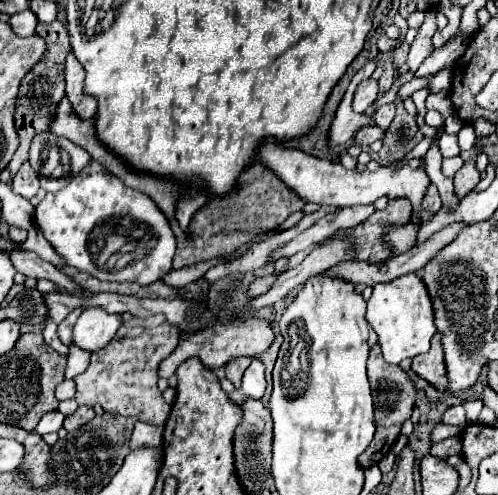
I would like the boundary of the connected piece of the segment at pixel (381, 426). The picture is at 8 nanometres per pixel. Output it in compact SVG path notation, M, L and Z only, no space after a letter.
M376 343L370 349L370 357L368 357L368 379L370 379L370 387L372 387L372 395L374 395L374 405L376 405L376 435L374 441L368 445L368 449L360 455L358 463L366 469L370 465L376 465L394 445L394 441L400 435L402 423L406 419L410 419L412 409L414 409L414 399L416 399L416 389L414 383L408 379L406 371L400 365L392 365L386 363L380 351L380 345Z

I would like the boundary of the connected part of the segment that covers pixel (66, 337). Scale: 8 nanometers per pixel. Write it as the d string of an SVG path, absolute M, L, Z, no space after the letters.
M76 307L76 309L70 311L68 317L58 325L58 337L60 337L62 343L72 343L72 329L74 329L74 323L76 323L76 319L80 317L80 313L82 313L82 309Z

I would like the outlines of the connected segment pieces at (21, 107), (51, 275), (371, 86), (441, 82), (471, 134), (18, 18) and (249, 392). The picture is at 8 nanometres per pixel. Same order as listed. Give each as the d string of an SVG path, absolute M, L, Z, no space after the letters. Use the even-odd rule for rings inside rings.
M58 19L52 21L52 23L38 23L36 35L40 35L46 41L46 51L44 51L42 59L30 69L30 73L20 83L18 101L16 101L16 113L14 113L14 125L16 125L16 133L18 133L20 145L18 145L14 157L12 157L10 165L8 165L12 175L28 159L28 151L30 151L30 143L32 143L34 135L50 131L50 125L52 125L52 121L56 117L58 103L66 95L64 93L64 59L66 59L66 53L70 49L66 27Z
M10 251L10 253L12 253L12 265L20 273L34 277L34 279L48 279L68 293L82 293L82 287L78 287L76 281L72 281L68 275L56 271L56 267L52 263L42 261L36 253L32 253L32 251Z
M366 79L364 83L358 85L356 93L354 93L354 101L352 101L352 109L356 113L364 113L378 97L378 83L374 79Z
M442 69L432 77L428 89L430 93L438 93L440 87L450 87L450 85L452 85L452 69Z
M465 123L457 136L458 136L458 143L461 151L467 151L472 148L475 148L476 135L471 124Z
M26 9L22 13L16 13L16 15L10 17L10 25L12 25L12 29L16 29L16 33L20 37L30 37L34 33L36 23L38 23L38 19L36 19L36 15L30 9Z
M252 359L250 367L244 371L240 387L230 393L230 399L242 403L242 399L260 399L264 395L266 381L264 381L264 363L260 359Z

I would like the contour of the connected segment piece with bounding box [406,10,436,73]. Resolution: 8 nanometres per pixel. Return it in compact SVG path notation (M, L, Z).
M432 10L426 13L424 23L422 23L422 27L418 29L418 35L416 35L414 43L410 45L410 53L408 53L406 63L408 63L408 67L410 67L412 73L414 73L414 71L420 67L420 63L434 51L434 47L432 47L432 35L436 33L435 12L435 10Z

